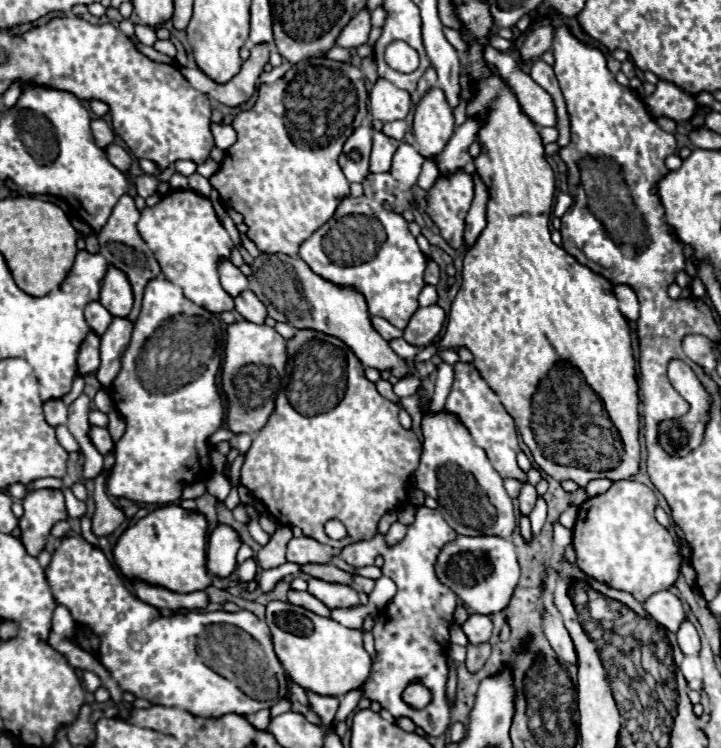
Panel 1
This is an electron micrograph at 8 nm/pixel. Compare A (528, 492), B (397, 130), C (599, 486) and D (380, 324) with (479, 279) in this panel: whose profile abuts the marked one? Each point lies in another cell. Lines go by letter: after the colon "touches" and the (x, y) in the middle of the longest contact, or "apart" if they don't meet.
A: apart
B: apart
C: touches (597, 478)
D: apart

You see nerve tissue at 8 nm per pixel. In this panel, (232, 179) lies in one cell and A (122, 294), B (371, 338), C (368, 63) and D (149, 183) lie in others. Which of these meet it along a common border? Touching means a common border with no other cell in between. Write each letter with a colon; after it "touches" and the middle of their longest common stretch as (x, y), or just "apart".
A: apart
B: touches (278, 253)
C: touches (362, 74)
D: apart

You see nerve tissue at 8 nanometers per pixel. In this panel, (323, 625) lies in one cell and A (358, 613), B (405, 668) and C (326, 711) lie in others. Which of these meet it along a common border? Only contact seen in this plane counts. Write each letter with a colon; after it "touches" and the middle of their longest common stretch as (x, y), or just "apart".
A: touches (344, 625)
B: touches (369, 672)
C: touches (323, 695)

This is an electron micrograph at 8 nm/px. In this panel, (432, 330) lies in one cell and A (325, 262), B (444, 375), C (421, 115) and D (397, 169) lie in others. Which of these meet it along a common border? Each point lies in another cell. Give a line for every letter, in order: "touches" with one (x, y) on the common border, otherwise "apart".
A: touches (409, 318)
B: apart
C: apart
D: apart

